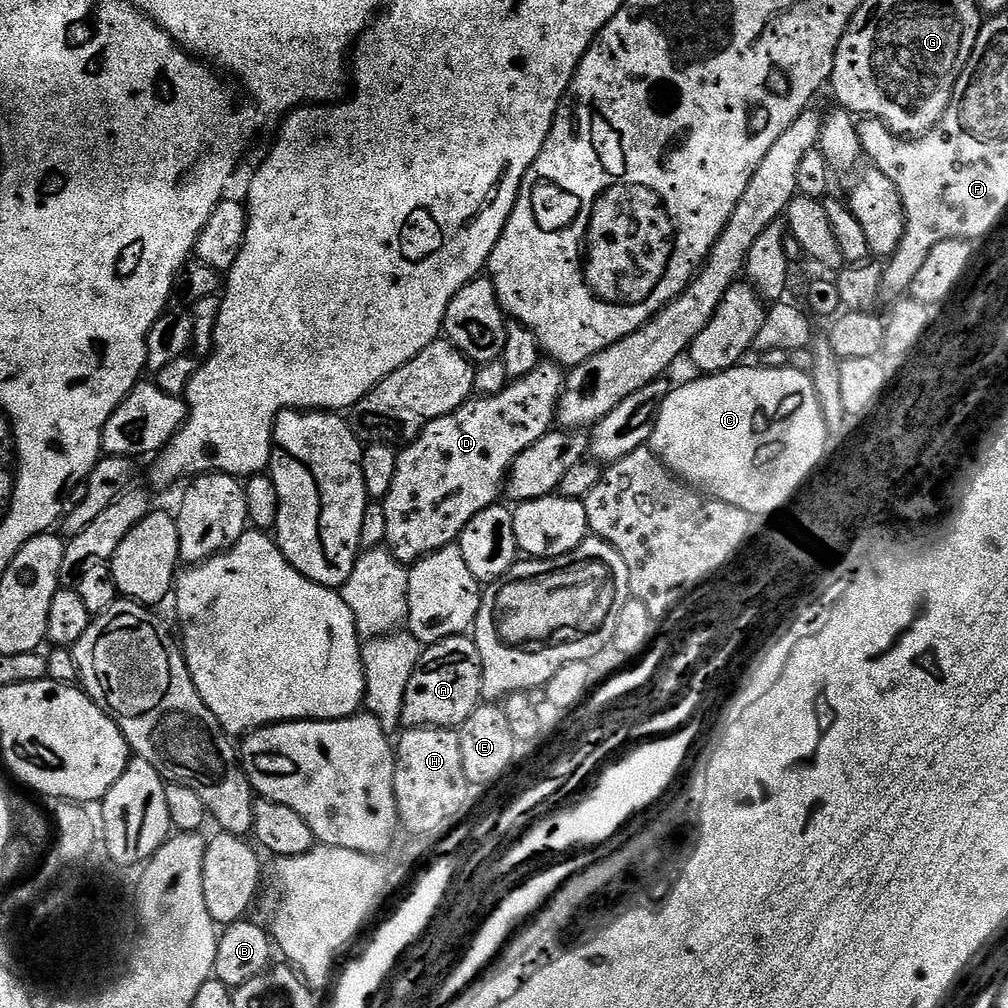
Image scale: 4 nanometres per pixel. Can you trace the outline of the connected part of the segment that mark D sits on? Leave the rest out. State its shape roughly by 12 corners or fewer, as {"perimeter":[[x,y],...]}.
{"perimeter":[[542,362],[399,449],[382,503],[401,564],[459,541],[553,431]]}

